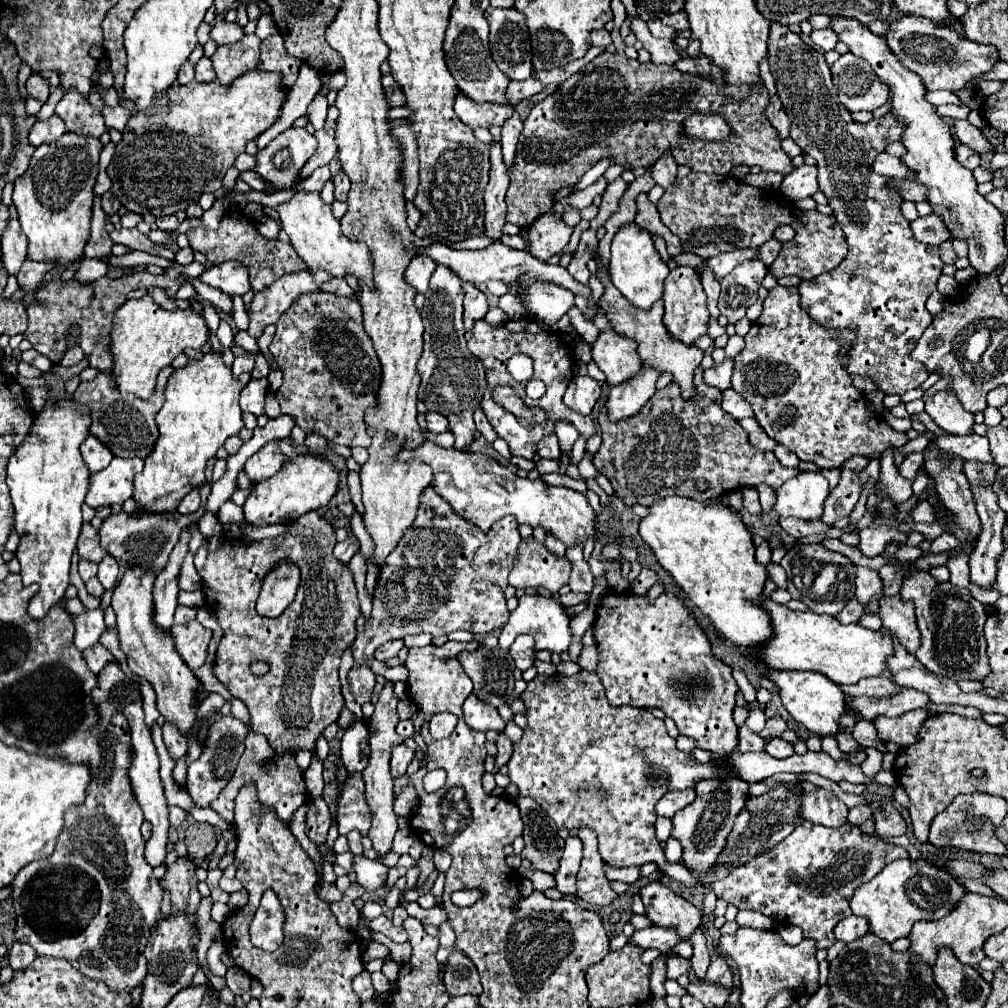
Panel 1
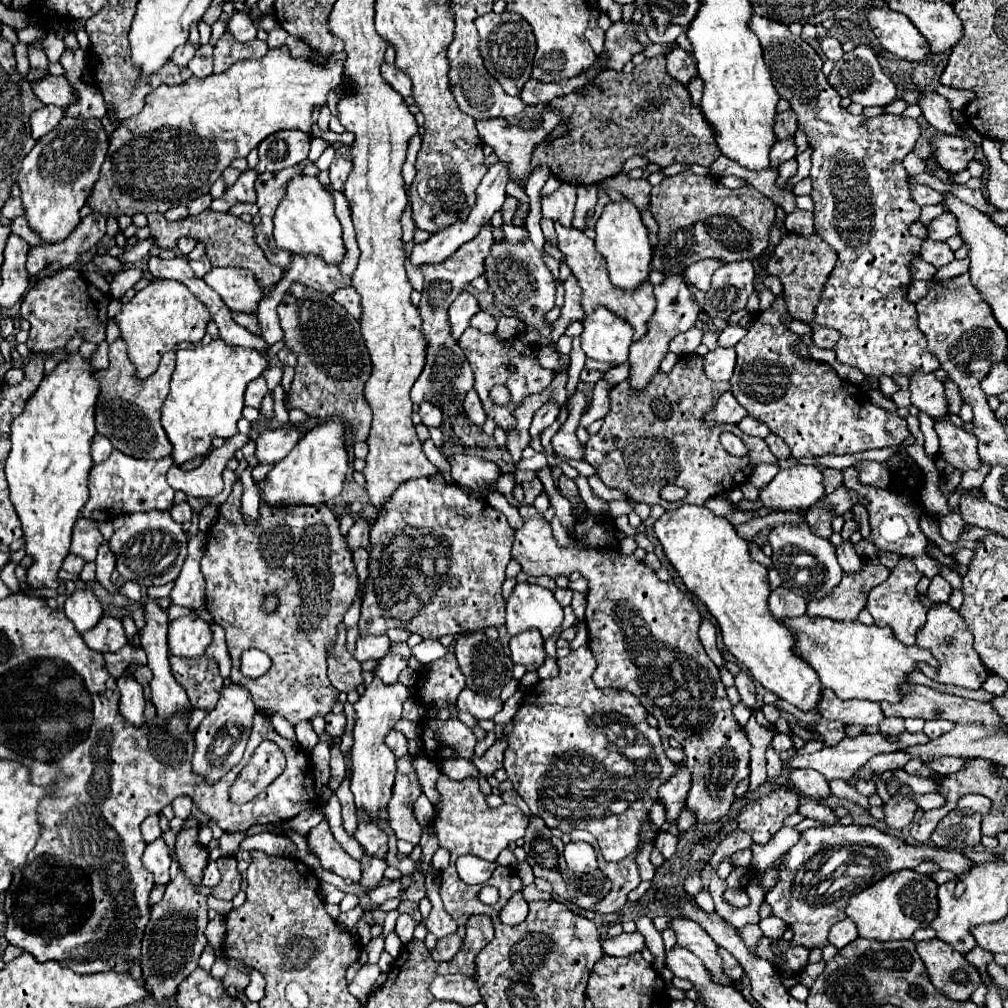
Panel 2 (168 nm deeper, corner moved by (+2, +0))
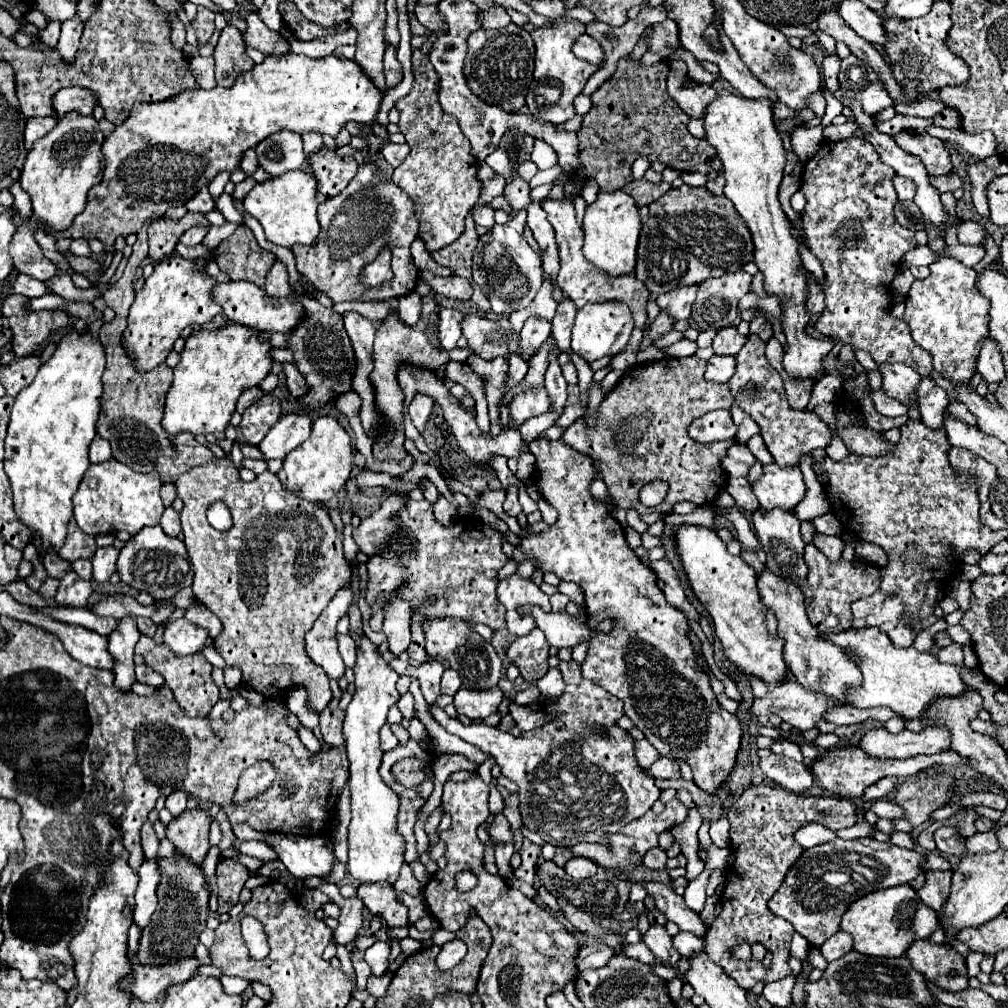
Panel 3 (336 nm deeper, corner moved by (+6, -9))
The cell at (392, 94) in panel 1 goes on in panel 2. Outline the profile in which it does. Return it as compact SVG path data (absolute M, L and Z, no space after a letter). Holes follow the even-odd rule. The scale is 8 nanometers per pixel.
M383 63L381 65L381 75L403 97L411 95L411 79L401 69L397 69L395 63Z

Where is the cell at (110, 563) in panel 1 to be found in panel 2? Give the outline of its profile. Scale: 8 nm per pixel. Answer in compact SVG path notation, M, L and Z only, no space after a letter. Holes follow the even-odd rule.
M103 543L103 545L99 547L95 563L97 563L97 581L99 581L109 593L117 593L119 587L113 586L110 581L111 573L113 573L113 569L115 569L115 555L113 555L113 551L109 549L107 543Z

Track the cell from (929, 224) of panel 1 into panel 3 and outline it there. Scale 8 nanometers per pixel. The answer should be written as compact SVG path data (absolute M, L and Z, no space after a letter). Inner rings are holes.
M965 220L957 228L957 238L961 244L983 244L983 226L973 220Z

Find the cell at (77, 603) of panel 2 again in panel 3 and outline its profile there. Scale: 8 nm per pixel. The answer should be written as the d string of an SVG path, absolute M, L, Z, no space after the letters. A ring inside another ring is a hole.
M69 572L65 578L61 578L61 586L57 590L57 604L65 608L89 608L89 596L91 596L91 582L81 580L75 572Z

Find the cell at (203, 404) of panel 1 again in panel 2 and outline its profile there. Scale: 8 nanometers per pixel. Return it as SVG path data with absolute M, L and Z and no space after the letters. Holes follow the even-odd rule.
M221 337L205 347L179 349L177 367L171 377L171 393L163 403L163 429L173 445L175 465L183 465L211 449L213 437L231 437L237 433L237 421L243 411L243 395L249 381L257 379L269 361L255 349L231 347Z

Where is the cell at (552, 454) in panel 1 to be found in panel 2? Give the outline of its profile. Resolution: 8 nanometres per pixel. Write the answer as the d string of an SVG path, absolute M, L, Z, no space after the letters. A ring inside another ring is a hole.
M547 401L535 415L533 415L533 423L531 423L531 437L539 437L543 429L547 429L559 415L559 405L555 401Z

